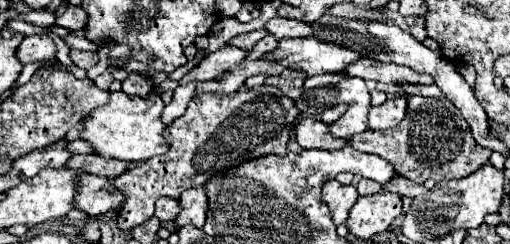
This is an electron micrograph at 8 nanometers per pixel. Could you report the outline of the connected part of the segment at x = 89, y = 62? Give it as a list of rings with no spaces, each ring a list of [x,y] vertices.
[[[74,50],[74,52],[70,52],[70,58],[74,60],[74,64],[76,64],[78,68],[90,70],[90,68],[98,62],[98,52],[82,52],[82,50]]]

